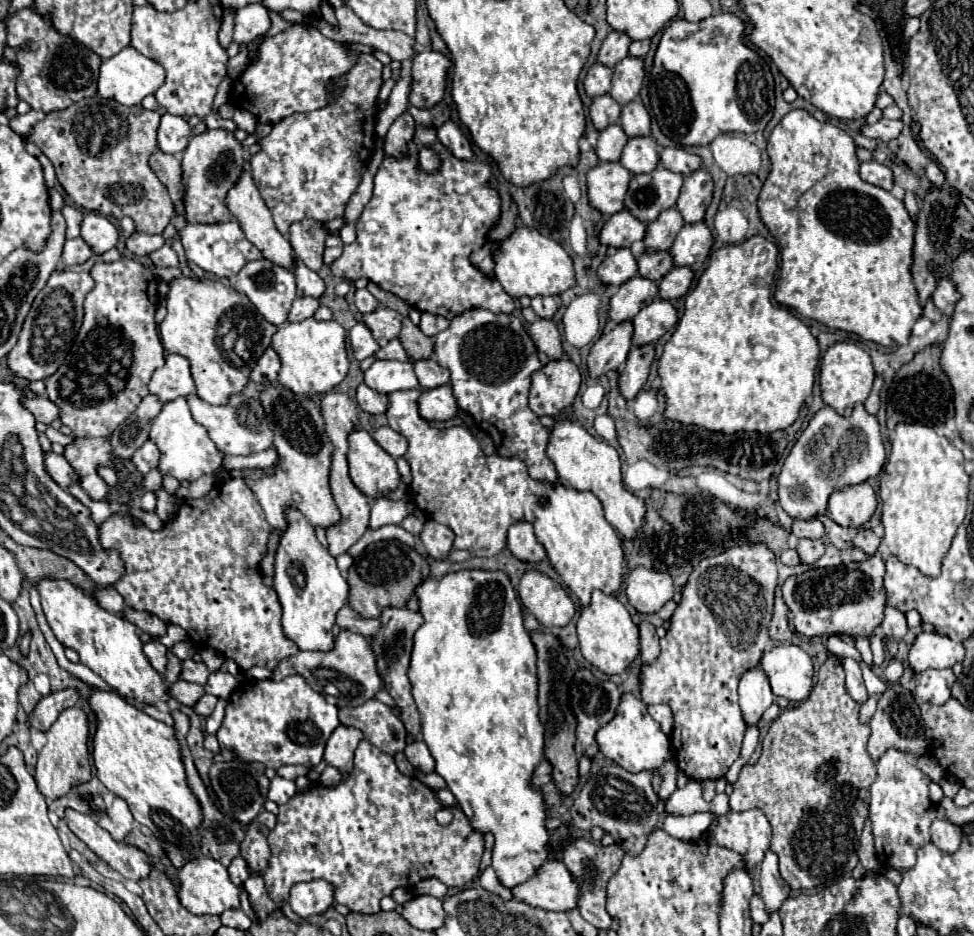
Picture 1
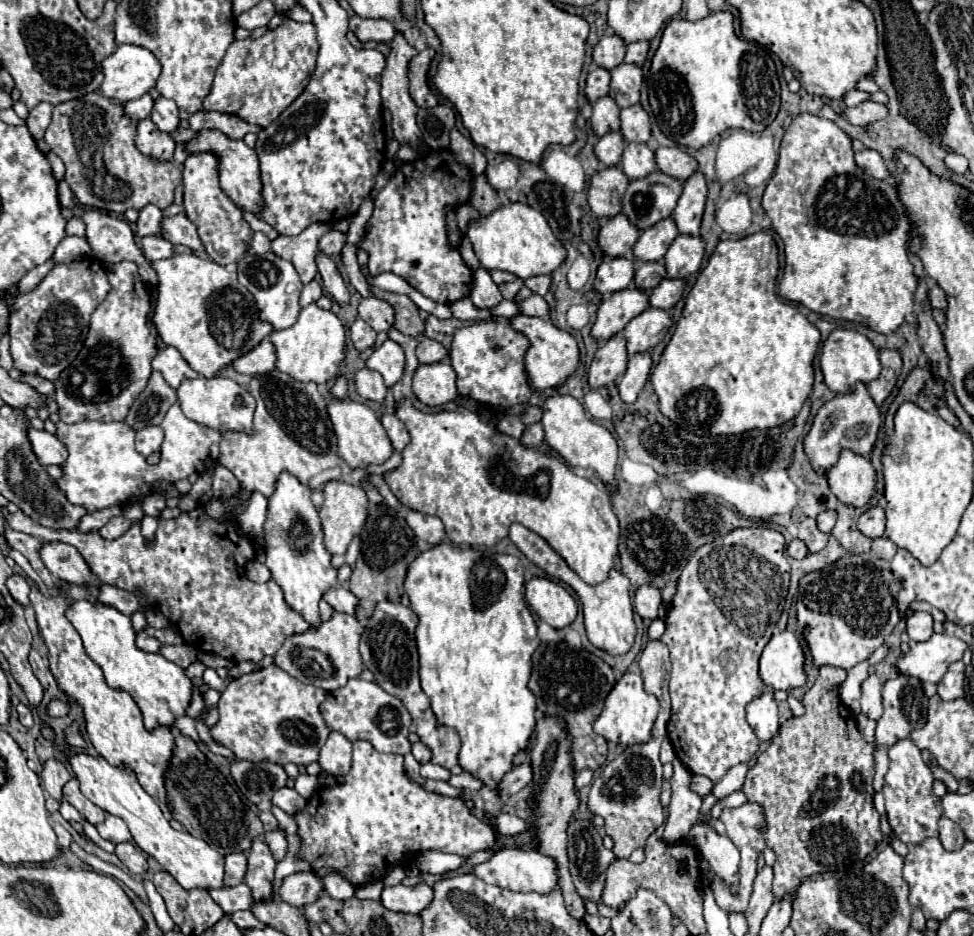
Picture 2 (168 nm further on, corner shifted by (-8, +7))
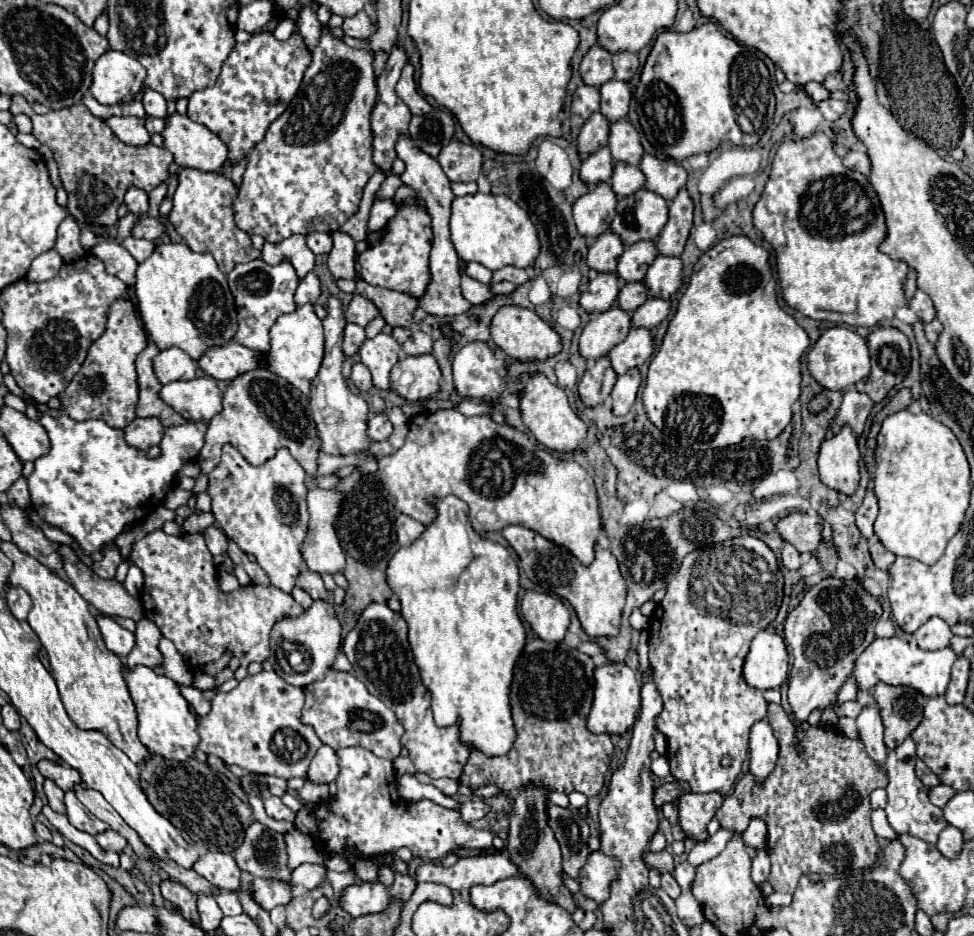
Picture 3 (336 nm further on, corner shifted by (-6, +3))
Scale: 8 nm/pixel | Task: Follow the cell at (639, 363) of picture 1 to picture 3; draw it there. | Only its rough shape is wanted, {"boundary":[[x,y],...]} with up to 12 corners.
{"boundary":[[633,367],[617,377],[611,391],[613,413],[627,415],[641,385]]}

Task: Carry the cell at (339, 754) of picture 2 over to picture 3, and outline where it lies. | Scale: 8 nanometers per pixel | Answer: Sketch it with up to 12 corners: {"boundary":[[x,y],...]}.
{"boundary":[[323,745],[307,777],[331,783],[339,775],[337,751]]}

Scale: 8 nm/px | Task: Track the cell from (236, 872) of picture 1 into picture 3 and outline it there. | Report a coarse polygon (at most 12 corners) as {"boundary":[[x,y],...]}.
{"boundary":[[203,853],[193,869],[219,889],[237,891],[231,855]]}

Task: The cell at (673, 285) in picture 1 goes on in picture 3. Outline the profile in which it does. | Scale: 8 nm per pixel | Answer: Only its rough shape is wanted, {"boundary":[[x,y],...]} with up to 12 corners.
{"boundary":[[651,297],[631,313],[635,327],[653,329],[669,315],[667,299]]}

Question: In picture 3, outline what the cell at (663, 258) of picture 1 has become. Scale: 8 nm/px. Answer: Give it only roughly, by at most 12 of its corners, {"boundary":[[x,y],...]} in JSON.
{"boundary":[[643,281],[625,283],[619,307],[635,311],[649,299]]}

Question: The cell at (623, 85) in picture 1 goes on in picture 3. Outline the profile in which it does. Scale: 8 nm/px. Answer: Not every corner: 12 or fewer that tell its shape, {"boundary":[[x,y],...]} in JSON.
{"boundary":[[611,79],[601,85],[601,113],[627,117],[631,87]]}

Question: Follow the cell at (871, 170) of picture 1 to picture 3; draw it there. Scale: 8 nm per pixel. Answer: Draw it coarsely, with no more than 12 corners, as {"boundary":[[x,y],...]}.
{"boundary":[[849,151],[843,165],[871,175],[871,161],[867,153]]}

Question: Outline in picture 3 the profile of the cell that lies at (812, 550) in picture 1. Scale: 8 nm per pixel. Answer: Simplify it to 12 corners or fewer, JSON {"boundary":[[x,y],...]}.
{"boundary":[[791,513],[777,523],[779,535],[799,553],[821,543],[817,513]]}

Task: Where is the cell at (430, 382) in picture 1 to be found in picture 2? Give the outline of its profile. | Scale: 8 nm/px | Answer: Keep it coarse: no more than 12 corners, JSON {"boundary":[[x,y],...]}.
{"boundary":[[423,337],[415,353],[419,363],[447,357],[441,343]]}

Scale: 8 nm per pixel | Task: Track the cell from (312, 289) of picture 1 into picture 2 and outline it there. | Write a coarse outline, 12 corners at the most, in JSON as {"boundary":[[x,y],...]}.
{"boundary":[[313,223],[279,235],[271,251],[293,263],[303,283],[317,275],[317,241],[330,229]]}

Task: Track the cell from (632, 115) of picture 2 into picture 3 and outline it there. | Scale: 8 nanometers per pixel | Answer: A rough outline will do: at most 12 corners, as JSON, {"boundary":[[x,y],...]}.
{"boundary":[[631,121],[611,123],[617,161],[639,165],[641,137]]}

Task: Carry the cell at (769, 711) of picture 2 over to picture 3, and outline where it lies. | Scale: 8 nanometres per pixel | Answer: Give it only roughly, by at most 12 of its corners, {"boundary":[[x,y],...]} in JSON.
{"boundary":[[767,719],[749,735],[749,771],[757,781],[773,771],[779,743]]}

